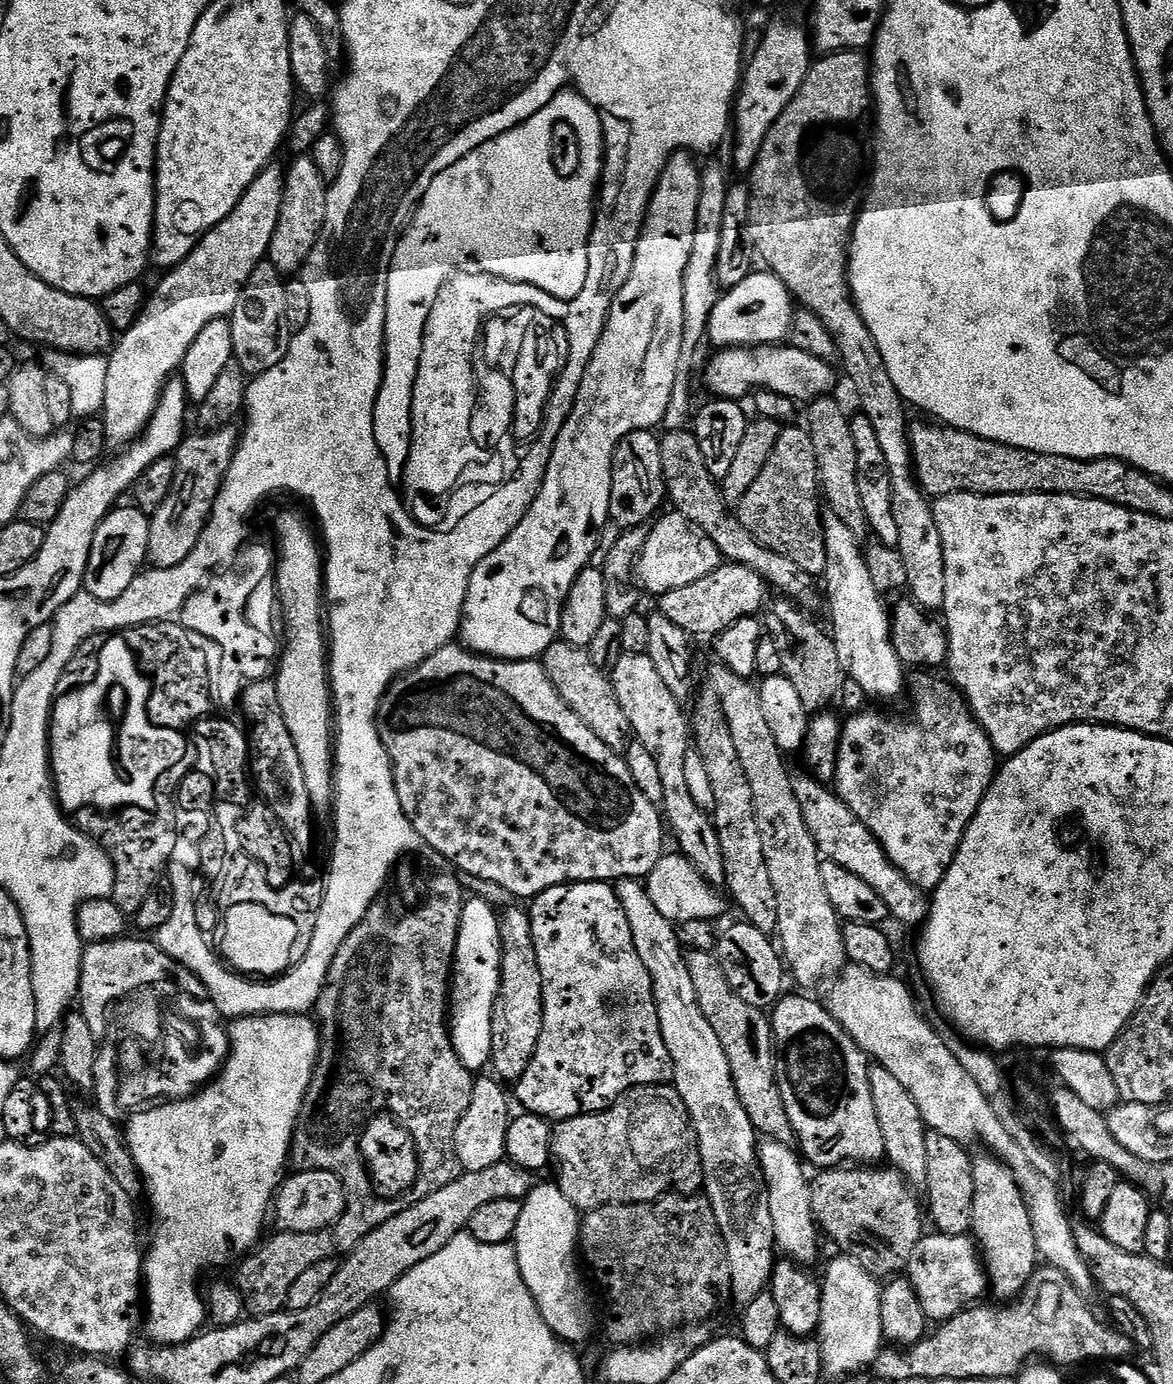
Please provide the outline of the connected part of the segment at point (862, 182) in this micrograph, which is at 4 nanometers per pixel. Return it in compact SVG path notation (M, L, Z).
M863 51L829 52L821 55L819 59L809 67L802 86L798 86L798 94L794 94L790 106L786 106L786 110L782 110L778 122L774 122L774 126L770 126L770 134L766 134L766 142L762 142L762 150L758 154L756 164L752 167L750 173L748 239L754 249L755 255L758 257L759 263L761 260L761 262L764 263L761 265L763 265L767 271L774 273L774 275L783 282L786 286L786 290L790 290L793 301L795 301L801 309L818 314L818 318L822 318L826 330L830 330L830 334L836 343L836 354L839 363L844 363L844 376L852 383L852 392L856 395L857 402L860 403L859 411L866 418L870 418L870 426L874 426L874 434L878 434L878 443L882 445L882 455L886 457L886 466L890 466L892 505L894 506L894 518L898 522L898 542L896 543L896 547L900 549L902 562L906 565L906 582L908 583L906 589L907 595L915 600L916 605L924 609L925 612L936 614L943 609L944 603L946 602L946 560L942 558L942 538L938 535L938 524L934 522L934 514L932 513L929 497L925 496L923 490L920 489L920 485L916 483L916 473L912 471L912 447L908 441L910 431L910 419L908 420L909 409L906 407L904 399L898 394L894 382L890 382L890 370L886 370L886 362L882 362L882 354L878 350L878 346L874 342L874 338L862 318L862 314L857 310L856 301L852 299L852 290L848 287L848 246L852 242L852 229L856 226L856 217L860 215L864 197L870 187L870 177L874 171L874 140L870 135L870 128L868 136L868 128L864 125L864 115L866 115L867 112L869 115L873 104L874 97L872 94L870 60Z

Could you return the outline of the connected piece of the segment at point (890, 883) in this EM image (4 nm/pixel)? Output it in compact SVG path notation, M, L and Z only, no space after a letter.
M808 774L803 775L795 775L792 779L792 785L794 786L795 798L798 800L798 806L802 810L802 818L806 821L807 829L810 830L811 837L814 838L821 857L830 862L838 862L838 866L842 866L842 870L850 870L850 874L856 874L862 882L866 882L866 886L870 886L874 890L874 894L878 894L878 898L882 898L882 902L886 902L886 910L893 921L896 919L900 924L923 925L928 918L929 897L919 888L915 888L904 877L902 870L898 870L892 865L890 858L884 853L882 846L876 841L873 834L870 833L869 828L842 802L835 791L821 784L815 777Z

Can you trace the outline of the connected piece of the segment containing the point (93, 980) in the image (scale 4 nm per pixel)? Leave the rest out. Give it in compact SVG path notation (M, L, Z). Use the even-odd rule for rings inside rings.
M121 938L118 940L98 942L97 944L89 944L84 949L82 966L80 967L78 1010L86 1018L86 1022L90 1022L90 1030L92 1030L98 1038L104 1036L104 1015L107 1017L113 1006L120 1001L127 1001L129 996L139 991L140 988L150 987L152 985L157 986L164 980L171 980L177 985L181 992L185 992L188 995L204 998L207 997L208 994L204 983L202 983L189 968L183 968L182 965L171 960L171 958L161 950L159 944L148 938L140 938L144 940L128 939L129 938Z

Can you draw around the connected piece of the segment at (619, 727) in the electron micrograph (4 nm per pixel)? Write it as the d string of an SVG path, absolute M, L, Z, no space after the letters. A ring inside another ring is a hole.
M557 639L544 652L542 663L562 702L566 702L566 706L570 706L570 710L574 710L574 714L578 714L578 718L582 718L582 722L586 722L612 752L623 753L630 743L628 719L614 694L609 673L594 666L588 649L570 646L565 640Z

